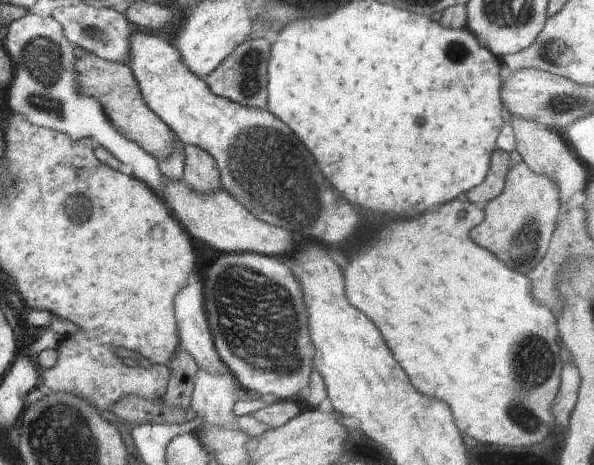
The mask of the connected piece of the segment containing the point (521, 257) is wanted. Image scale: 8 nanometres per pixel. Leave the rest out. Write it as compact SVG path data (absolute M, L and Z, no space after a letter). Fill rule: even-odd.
M522 160L509 168L502 192L484 207L484 220L470 233L474 242L493 253L509 269L527 275L539 265L561 212L559 186L552 177L536 174Z

